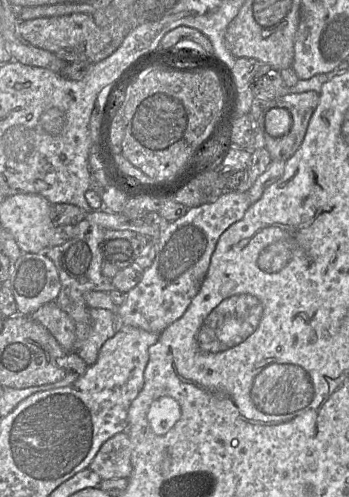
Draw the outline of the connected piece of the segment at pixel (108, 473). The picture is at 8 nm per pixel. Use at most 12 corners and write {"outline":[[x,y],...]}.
{"outline":[[126,432],[103,443],[89,468],[101,480],[128,478]]}

